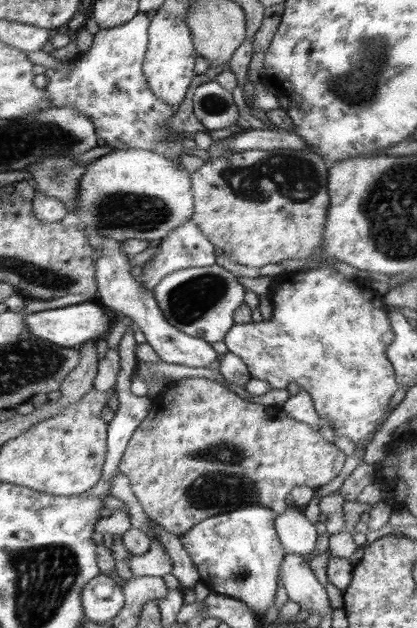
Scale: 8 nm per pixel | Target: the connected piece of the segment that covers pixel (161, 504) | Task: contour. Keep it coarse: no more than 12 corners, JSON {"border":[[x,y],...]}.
{"border":[[206,378],[170,382],[117,470],[147,519],[323,487],[345,457]]}

